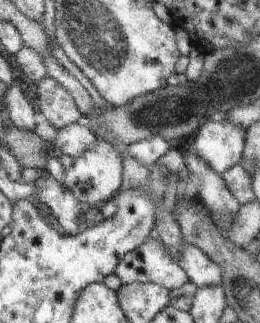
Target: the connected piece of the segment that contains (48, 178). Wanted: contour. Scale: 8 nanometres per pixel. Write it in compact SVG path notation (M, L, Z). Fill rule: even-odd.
M44 169L41 172L42 176L33 183L36 202L44 203L50 208L51 213L56 217L66 235L73 236L80 233L82 230L82 223L78 223L78 217L82 218L80 202L72 195L71 191L68 191L61 183L58 183L48 170Z

